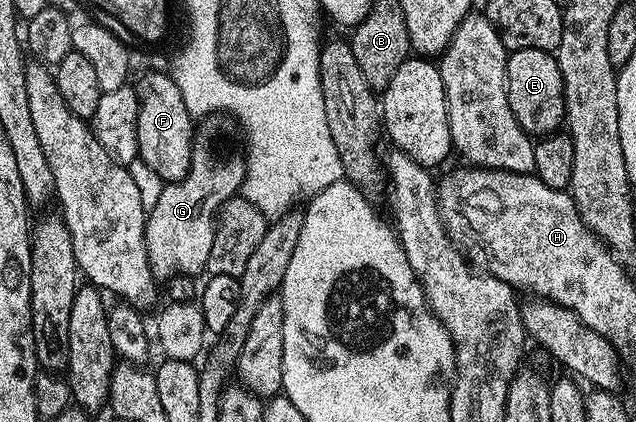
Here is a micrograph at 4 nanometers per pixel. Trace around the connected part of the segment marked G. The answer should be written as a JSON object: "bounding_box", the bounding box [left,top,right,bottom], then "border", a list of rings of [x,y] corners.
{"bounding_box":[146,114,246,280],"border":[[[204,114],[194,123],[192,160],[188,172],[178,182],[165,183],[158,203],[146,215],[146,251],[151,267],[159,279],[165,280],[175,272],[191,276],[201,275],[208,264],[208,251],[212,248],[214,223],[218,209],[241,191],[246,175],[246,148],[240,137],[237,118],[231,114]]]}

